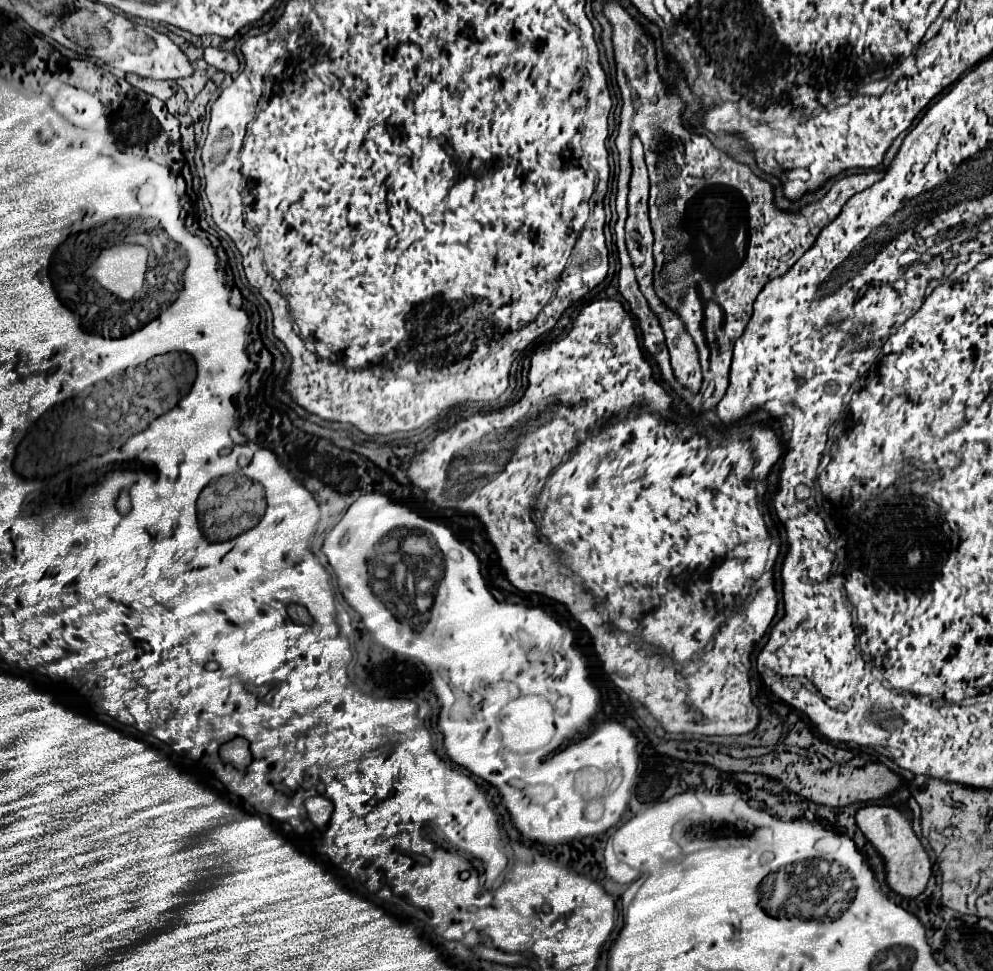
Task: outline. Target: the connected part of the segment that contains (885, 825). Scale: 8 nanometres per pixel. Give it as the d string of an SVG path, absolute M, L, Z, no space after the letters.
M865 806L857 812L857 826L883 856L889 888L903 898L917 898L919 894L923 894L931 878L931 860L913 832L911 818L889 806Z

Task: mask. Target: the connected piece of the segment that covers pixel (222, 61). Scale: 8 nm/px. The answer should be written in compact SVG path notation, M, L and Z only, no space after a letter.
M205 48L205 62L221 72L227 72L227 74L235 74L239 70L239 60L237 56L233 56L231 52L223 52L223 50L217 50L217 48Z

